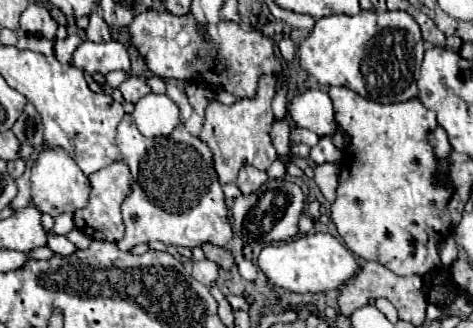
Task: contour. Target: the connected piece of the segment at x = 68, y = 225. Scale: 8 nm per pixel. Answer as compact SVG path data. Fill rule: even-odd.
M64 213L64 215L58 215L56 217L56 223L54 223L54 231L60 233L60 235L66 235L74 229L74 221L72 221L72 213Z

